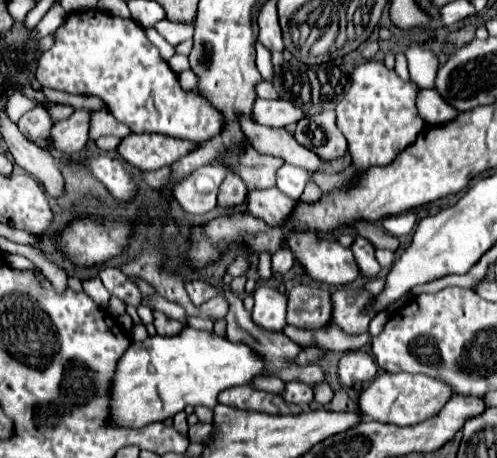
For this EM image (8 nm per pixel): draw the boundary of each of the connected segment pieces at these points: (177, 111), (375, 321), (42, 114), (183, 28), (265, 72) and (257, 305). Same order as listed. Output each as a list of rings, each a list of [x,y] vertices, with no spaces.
[[[84,9],[84,11],[76,11],[76,13],[70,13],[66,17],[66,21],[56,29],[54,33],[54,45],[52,49],[48,49],[46,53],[42,53],[40,61],[38,61],[38,69],[36,69],[36,79],[42,87],[52,87],[52,89],[60,89],[60,91],[68,91],[68,93],[76,93],[76,95],[94,95],[94,97],[100,97],[106,105],[108,105],[108,111],[124,125],[128,125],[134,133],[162,133],[162,135],[170,135],[170,137],[178,137],[178,139],[188,139],[188,141],[204,141],[204,139],[210,139],[212,135],[218,135],[222,131],[222,115],[204,99],[200,99],[194,91],[182,91],[180,85],[178,85],[178,77],[172,73],[170,65],[160,57],[158,49],[146,39],[144,35],[144,29],[134,23],[132,19],[122,19],[122,17],[114,17],[114,15],[108,15],[104,11],[98,11],[98,9]]]
[[[382,311],[378,313],[370,322],[369,325],[369,335],[370,335],[370,343],[373,336],[377,336],[382,332],[385,324],[390,319],[390,313],[386,311]]]
[[[36,107],[32,111],[28,111],[20,121],[18,121],[18,127],[20,131],[32,139],[34,143],[38,143],[42,149],[48,149],[48,143],[46,143],[46,135],[48,135],[48,129],[52,127],[52,119],[48,115],[46,109],[42,107]]]
[[[158,21],[156,23],[156,31],[170,43],[170,45],[178,45],[186,39],[192,39],[194,27],[192,25],[180,25],[180,23],[172,23],[172,21]]]
[[[256,43],[256,67],[266,81],[274,79],[274,67],[270,61],[270,51],[266,51],[266,47],[262,43]]]
[[[260,285],[252,297],[254,297],[252,321],[258,327],[282,331],[288,325],[286,323],[286,295],[282,295],[274,287]]]

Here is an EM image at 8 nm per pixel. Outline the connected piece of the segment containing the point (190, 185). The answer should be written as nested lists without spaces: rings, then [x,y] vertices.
[[[208,165],[186,177],[174,191],[174,199],[190,215],[202,215],[216,207],[218,187],[230,173],[228,165]]]

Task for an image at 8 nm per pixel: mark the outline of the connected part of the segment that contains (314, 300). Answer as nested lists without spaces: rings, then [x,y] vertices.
[[[298,285],[288,293],[288,323],[300,329],[320,329],[330,321],[330,293]]]

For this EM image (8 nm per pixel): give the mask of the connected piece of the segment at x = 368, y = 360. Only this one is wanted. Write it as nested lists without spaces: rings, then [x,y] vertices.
[[[348,351],[338,363],[338,377],[346,387],[374,379],[376,371],[376,361],[366,351]]]

